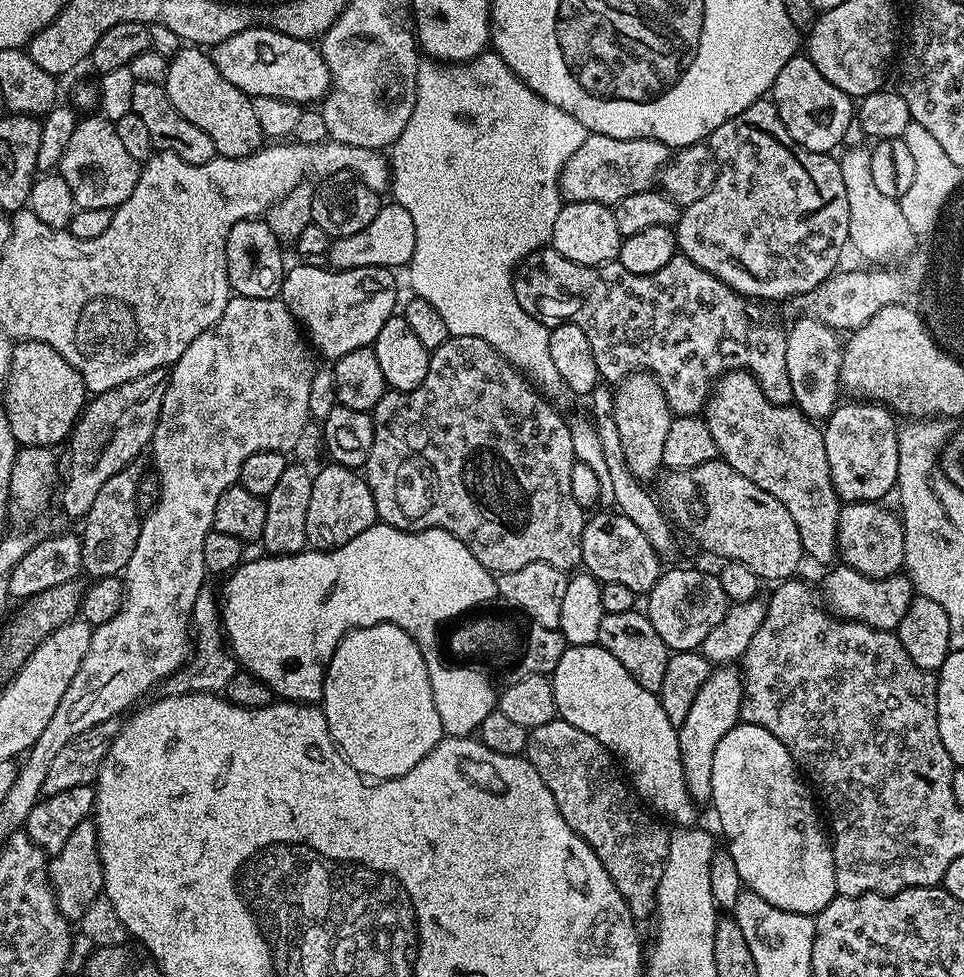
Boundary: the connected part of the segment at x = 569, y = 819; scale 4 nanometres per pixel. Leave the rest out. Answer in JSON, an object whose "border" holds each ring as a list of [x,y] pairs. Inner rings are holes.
{"border":[[[557,718],[529,731],[526,758],[554,794],[566,826],[598,854],[598,862],[626,898],[632,917],[637,922],[651,917],[656,911],[658,882],[668,861],[670,832],[630,791],[612,753],[590,734],[582,734],[570,722]]]}

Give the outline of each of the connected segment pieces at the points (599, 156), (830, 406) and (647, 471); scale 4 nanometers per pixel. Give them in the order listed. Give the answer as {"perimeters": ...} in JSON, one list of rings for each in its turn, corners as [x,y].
{"perimeters":[[[[589,134],[582,142],[582,146],[578,146],[574,154],[570,154],[570,162],[566,162],[566,166],[560,172],[561,197],[568,202],[598,202],[615,206],[622,202],[622,198],[626,198],[626,194],[649,191],[659,181],[664,165],[669,159],[668,145],[657,140],[623,140]]],[[[815,318],[808,320],[796,320],[792,328],[787,329],[786,338],[786,374],[790,378],[790,391],[795,407],[799,408],[809,420],[813,422],[823,422],[827,420],[828,415],[835,410],[838,401],[842,396],[840,387],[840,367],[844,357],[842,340],[839,340],[837,329],[829,328],[827,324]]],[[[634,372],[615,385],[612,401],[614,422],[618,422],[618,438],[622,438],[628,473],[640,482],[654,479],[656,471],[664,468],[662,449],[666,433],[670,431],[670,422],[674,418],[673,412],[668,409],[662,386],[651,372]]]]}

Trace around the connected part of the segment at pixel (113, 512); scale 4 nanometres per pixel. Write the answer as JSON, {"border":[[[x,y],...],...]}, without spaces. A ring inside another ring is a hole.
{"border":[[[133,462],[114,474],[102,485],[94,497],[87,513],[82,517],[84,532],[79,533],[82,546],[82,569],[89,572],[89,577],[115,576],[123,573],[130,562],[130,554],[134,554],[134,546],[138,546],[138,534],[142,514],[136,505],[138,482],[142,475],[139,463]]]}

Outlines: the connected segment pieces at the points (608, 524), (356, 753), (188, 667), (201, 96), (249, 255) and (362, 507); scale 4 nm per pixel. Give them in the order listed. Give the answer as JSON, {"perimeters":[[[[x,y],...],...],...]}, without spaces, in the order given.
{"perimeters":[[[[619,510],[597,511],[597,516],[589,515],[582,530],[582,554],[580,564],[601,584],[618,582],[638,594],[646,594],[658,582],[662,571],[662,558],[650,546],[646,534],[630,522]]],[[[392,623],[352,629],[340,640],[324,674],[320,707],[331,738],[349,767],[376,782],[405,776],[434,746],[440,744],[446,734],[421,648],[401,627]]],[[[211,587],[200,589],[198,598],[192,607],[192,624],[194,625],[194,647],[190,659],[184,666],[168,677],[162,684],[165,696],[181,696],[187,692],[211,692],[220,694],[225,691],[227,683],[237,674],[236,657],[226,647],[226,633],[222,627],[222,608],[218,596],[211,592]]],[[[181,46],[178,54],[169,59],[163,85],[170,102],[174,102],[174,110],[178,110],[182,118],[194,122],[194,126],[214,142],[217,157],[249,156],[265,143],[264,131],[262,126],[258,126],[258,118],[254,114],[252,97],[218,74],[218,66],[214,66],[211,55],[203,47]]],[[[263,219],[243,220],[230,226],[225,242],[225,268],[231,291],[246,298],[277,299],[286,271],[283,251],[280,239]]],[[[331,462],[325,465],[320,473],[317,471],[312,477],[310,506],[306,506],[306,538],[309,549],[329,552],[332,548],[346,546],[350,538],[358,538],[362,530],[377,523],[378,517],[374,494],[357,469]]]]}

